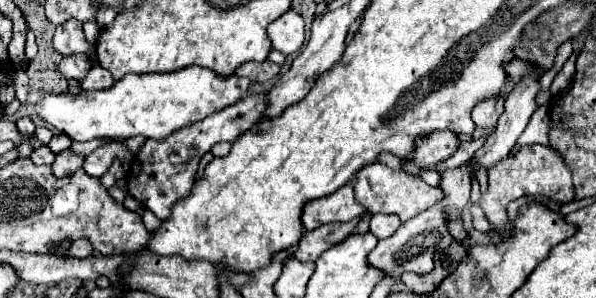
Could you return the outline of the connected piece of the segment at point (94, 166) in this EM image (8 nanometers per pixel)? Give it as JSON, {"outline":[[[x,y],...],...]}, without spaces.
{"outline":[[[110,141],[102,147],[98,147],[96,151],[92,151],[90,155],[86,155],[84,159],[84,171],[94,175],[94,177],[100,177],[106,173],[106,169],[110,167],[110,161],[114,161],[114,157],[118,157],[122,163],[130,161],[132,159],[132,151],[120,143],[120,141]]]}

